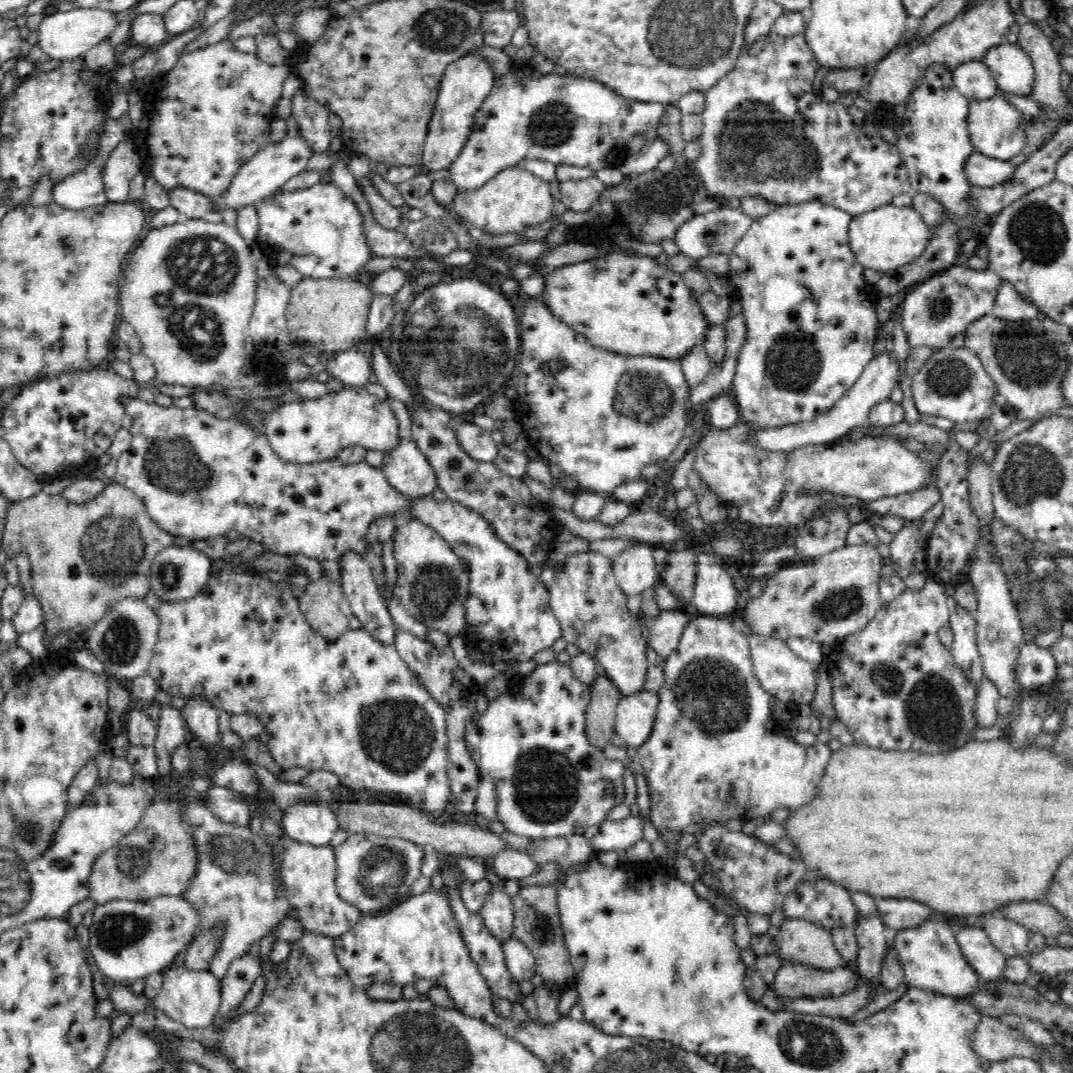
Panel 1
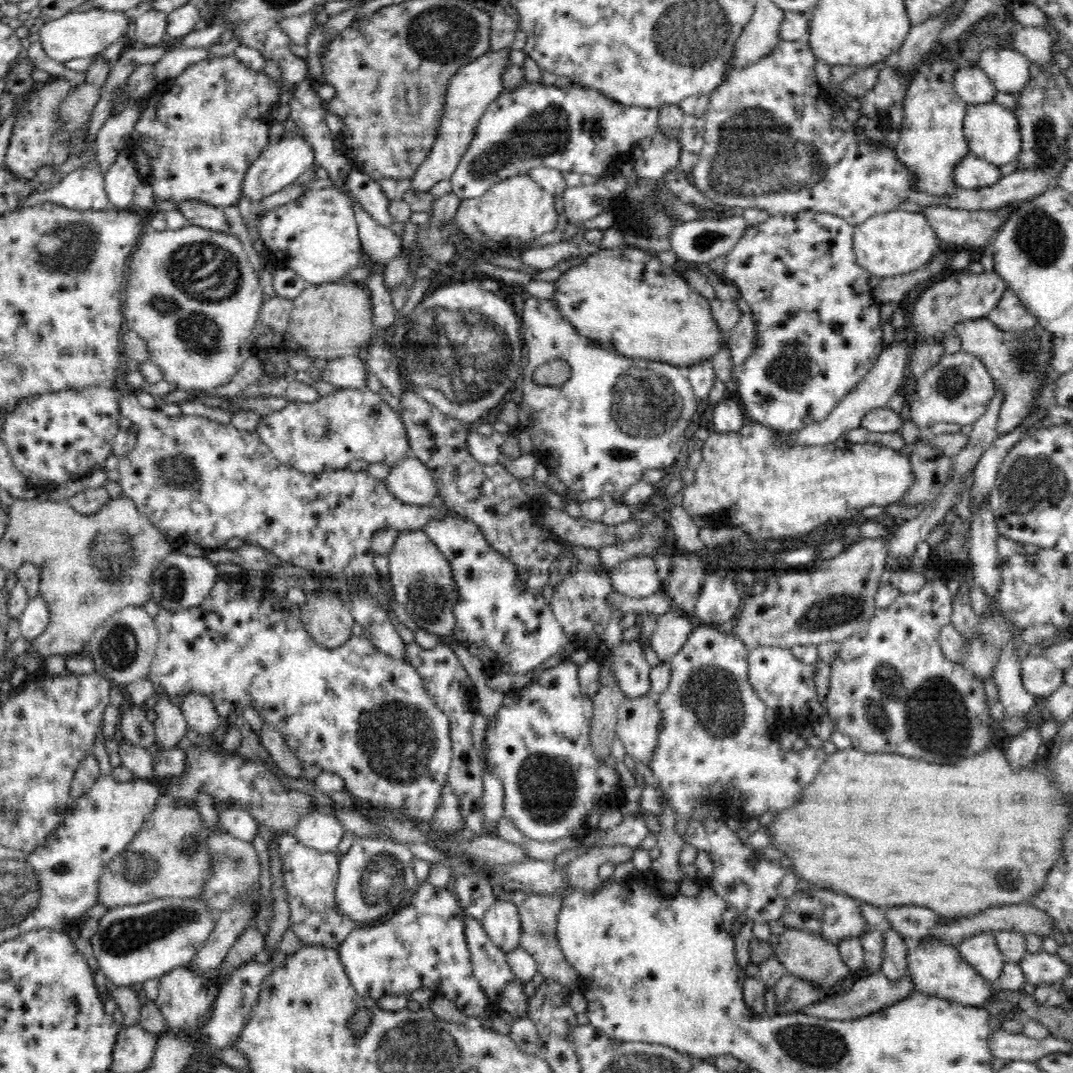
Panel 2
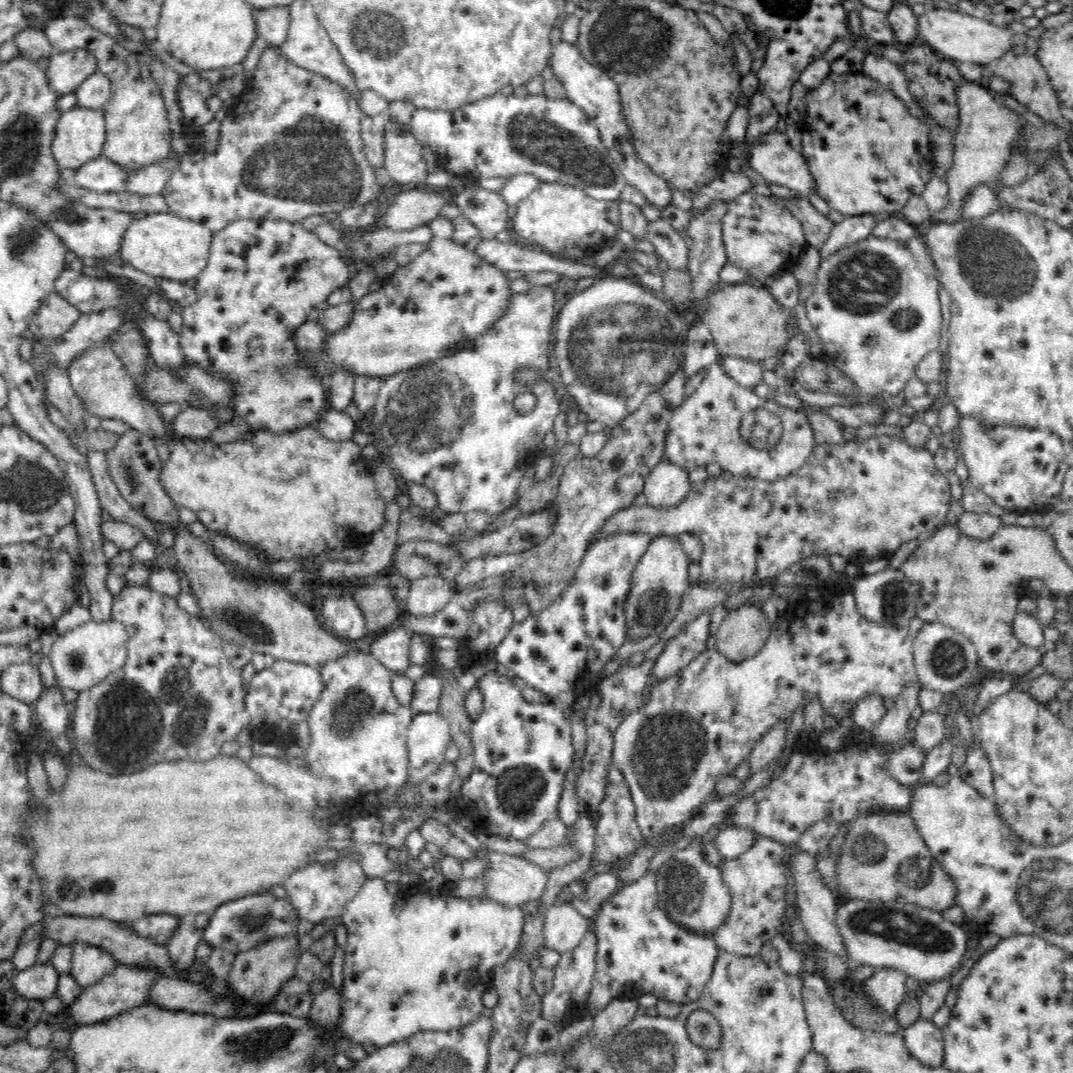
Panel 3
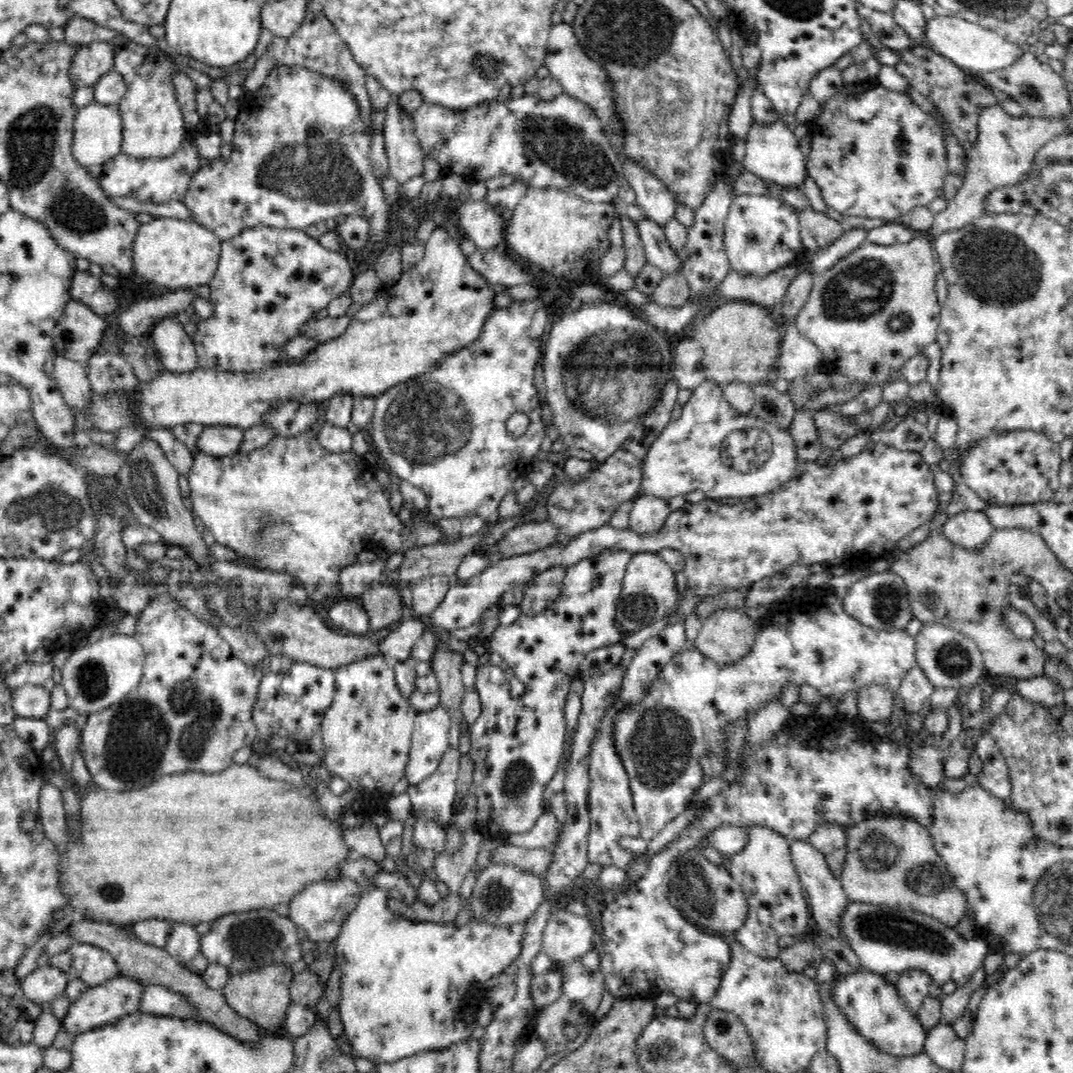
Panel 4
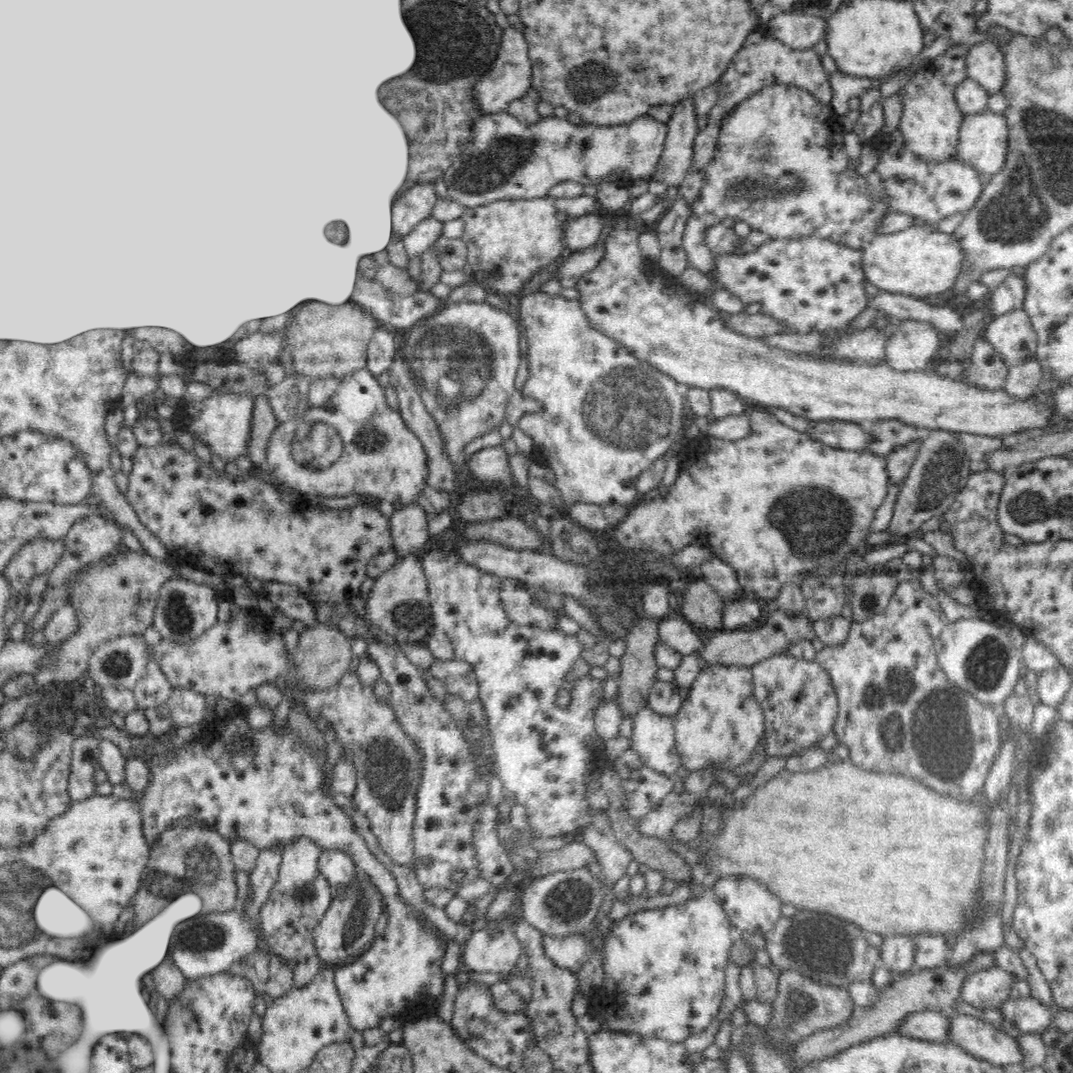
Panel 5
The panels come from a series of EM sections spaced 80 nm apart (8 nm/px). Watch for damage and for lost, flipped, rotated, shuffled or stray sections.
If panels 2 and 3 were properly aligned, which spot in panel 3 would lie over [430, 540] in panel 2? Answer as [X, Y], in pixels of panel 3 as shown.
[645, 536]

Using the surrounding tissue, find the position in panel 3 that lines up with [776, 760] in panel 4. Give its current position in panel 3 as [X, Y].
[777, 772]

